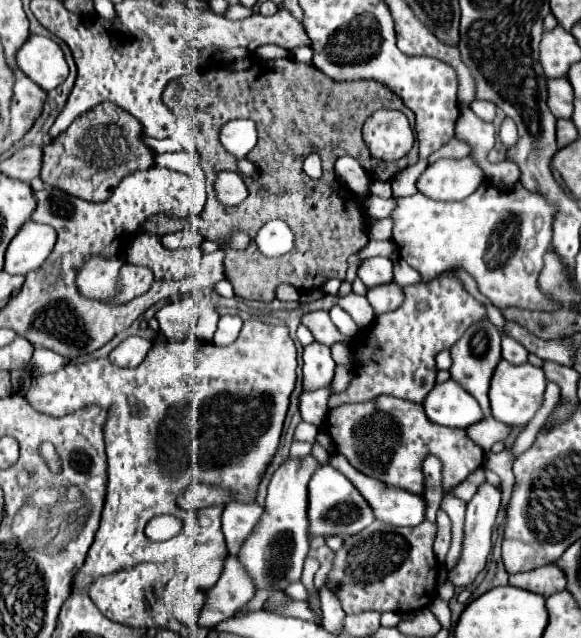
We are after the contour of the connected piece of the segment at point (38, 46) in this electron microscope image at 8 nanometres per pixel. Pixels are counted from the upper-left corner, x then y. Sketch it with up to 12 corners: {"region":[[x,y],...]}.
{"region":[[30,35],[16,65],[44,91],[68,77],[62,49]]}

